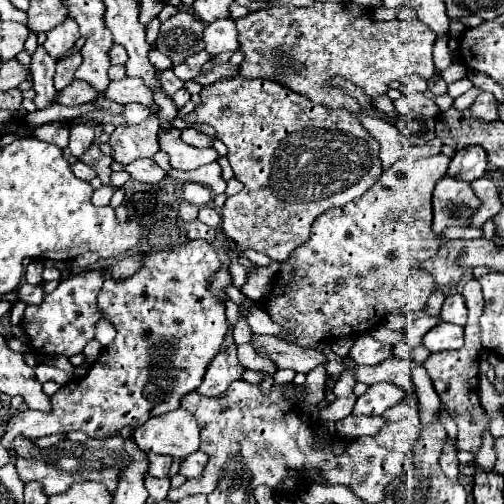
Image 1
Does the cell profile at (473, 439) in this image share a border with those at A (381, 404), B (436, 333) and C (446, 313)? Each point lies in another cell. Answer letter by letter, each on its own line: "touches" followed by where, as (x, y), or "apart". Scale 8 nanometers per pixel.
A: apart
B: touches (452, 349)
C: touches (466, 305)

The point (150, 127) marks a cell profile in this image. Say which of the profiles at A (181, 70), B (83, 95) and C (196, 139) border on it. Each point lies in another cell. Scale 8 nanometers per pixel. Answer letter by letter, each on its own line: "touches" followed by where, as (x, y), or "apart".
A: apart
B: apart
C: apart

